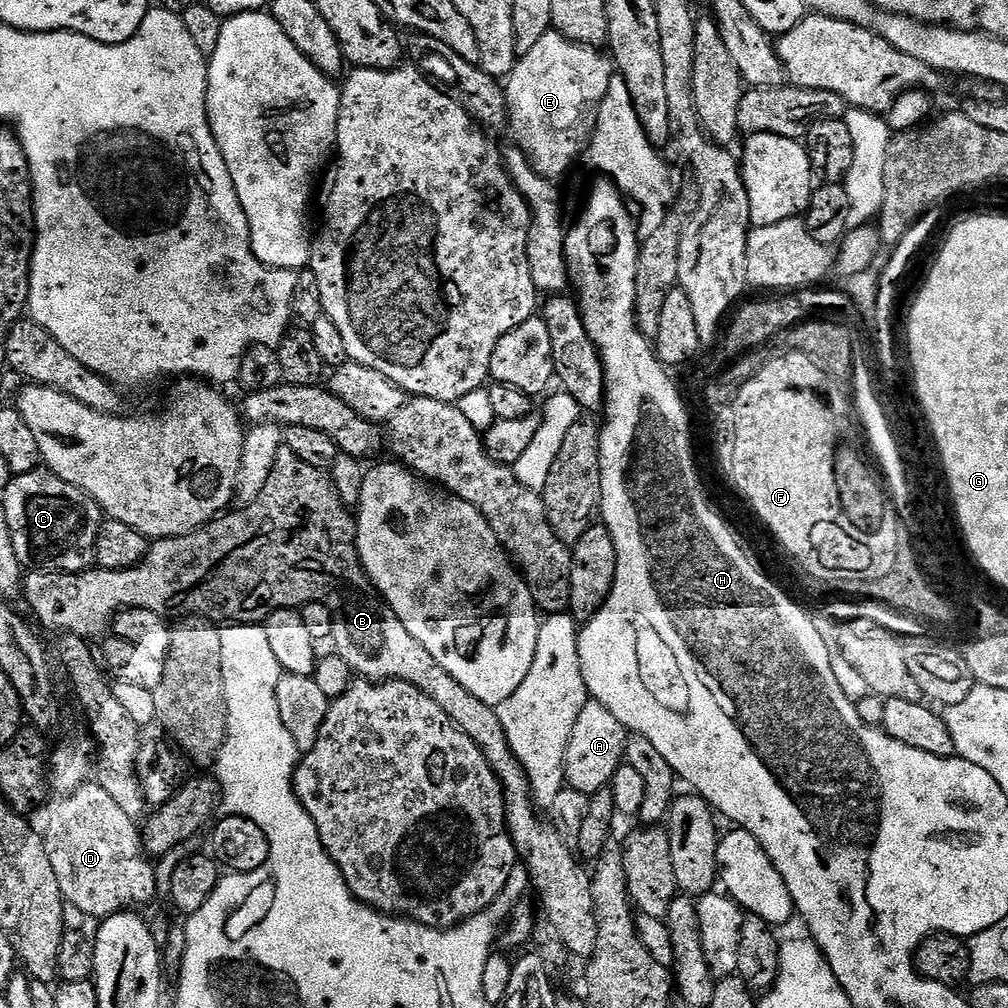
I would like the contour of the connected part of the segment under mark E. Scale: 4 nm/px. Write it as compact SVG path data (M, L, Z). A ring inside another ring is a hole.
M549 30L542 38L538 38L538 43L536 43L530 51L523 53L517 59L514 70L506 78L506 93L507 93L507 105L508 105L508 119L510 121L510 129L516 137L514 137L515 143L518 145L522 151L526 154L526 158L532 164L532 168L537 172L539 176L545 176L547 180L553 182L559 181L559 176L564 176L572 168L572 163L576 160L576 155L583 153L586 148L586 136L584 140L584 132L580 128L576 128L584 119L589 116L590 113L602 102L602 98L606 98L606 90L610 86L614 75L614 61L611 55L602 53L603 51L597 50L591 44L576 44L573 40L568 40L562 33L555 30Z

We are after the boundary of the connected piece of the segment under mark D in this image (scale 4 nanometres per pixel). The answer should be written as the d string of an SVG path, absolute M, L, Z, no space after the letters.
M95 782L55 798L52 805L47 805L42 835L65 901L88 916L103 918L154 899L156 872L144 851L137 821L130 819Z

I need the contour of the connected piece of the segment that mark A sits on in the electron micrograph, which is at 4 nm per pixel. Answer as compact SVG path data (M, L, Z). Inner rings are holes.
M589 702L578 714L578 722L574 722L574 734L570 738L570 746L564 759L564 779L567 787L576 791L591 794L609 787L614 774L625 763L624 748L628 744L629 733L614 718L614 714L602 704Z

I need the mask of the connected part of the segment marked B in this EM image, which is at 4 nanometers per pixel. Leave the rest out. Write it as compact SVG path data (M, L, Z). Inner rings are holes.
M281 447L261 494L274 498L272 510L278 516L282 514L280 508L290 508L286 512L286 516L290 514L290 524L294 524L294 514L302 514L306 510L310 512L312 506L320 506L320 510L324 512L324 530L308 530L306 534L312 548L318 548L314 550L318 554L310 552L310 558L314 556L314 560L320 562L300 566L300 562L296 562L300 552L290 550L290 556L286 556L286 568L282 568L282 574L286 574L282 576L282 582L252 582L252 578L258 574L254 572L254 564L258 564L256 550L258 546L266 546L268 542L234 542L234 546L225 551L220 563L211 571L213 573L210 577L201 579L186 594L170 598L166 613L195 614L213 622L252 622L260 618L256 616L267 617L270 610L300 610L308 603L324 603L324 582L334 582L334 604L329 607L333 614L331 639L340 648L352 648L352 656L347 657L347 662L353 673L373 682L405 680L418 686L418 690L434 698L438 706L446 710L449 718L484 752L484 757L490 762L494 774L504 788L508 832L512 835L517 857L528 867L531 883L540 891L540 900L544 903L543 915L558 926L573 957L591 957L592 951L596 949L598 926L589 869L583 868L585 865L578 859L573 845L538 811L526 770L510 748L506 730L498 718L496 708L474 698L474 694L470 694L470 690L466 690L462 682L450 678L450 674L446 674L446 670L442 670L442 666L434 662L430 650L426 650L426 646L422 646L422 642L418 642L418 638L414 638L414 634L410 634L410 630L402 626L402 618L394 614L392 607L372 584L360 561L360 551L356 548L356 521L353 513L340 499L331 475L325 469L310 466L310 462L302 462L298 454ZM340 568L352 572L352 578L364 586L366 596L360 598L348 586L348 582L334 572Z

